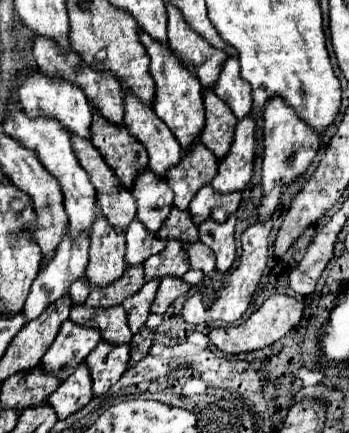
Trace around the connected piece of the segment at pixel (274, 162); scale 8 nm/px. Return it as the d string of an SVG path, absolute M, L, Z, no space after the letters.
M272 97L268 99L266 107L264 107L264 165L262 165L262 187L264 193L268 193L276 183L292 183L298 175L302 175L316 151L320 147L320 137L318 133L306 123L302 121L296 111L286 105L286 101L282 97Z

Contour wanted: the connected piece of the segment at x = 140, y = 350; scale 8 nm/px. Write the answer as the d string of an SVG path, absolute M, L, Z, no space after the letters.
M134 335L134 341L130 343L130 349L132 349L132 353L130 353L130 365L134 365L136 361L140 361L148 353L148 347L150 347L150 341L142 343L138 339L138 335Z

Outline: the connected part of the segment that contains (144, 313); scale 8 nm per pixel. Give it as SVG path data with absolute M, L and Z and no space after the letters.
M154 279L154 281L146 281L144 287L134 293L132 297L126 297L124 299L124 309L128 313L128 325L130 325L130 331L136 333L148 319L148 313L150 313L150 305L154 301L154 295L156 295L156 289L160 285L160 279Z

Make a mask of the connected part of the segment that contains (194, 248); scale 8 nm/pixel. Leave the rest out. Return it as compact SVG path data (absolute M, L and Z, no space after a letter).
M202 241L196 243L184 243L184 249L188 253L190 259L190 267L194 269L202 269L204 273L210 273L216 265L216 257L212 253L212 249L208 245L204 245Z

